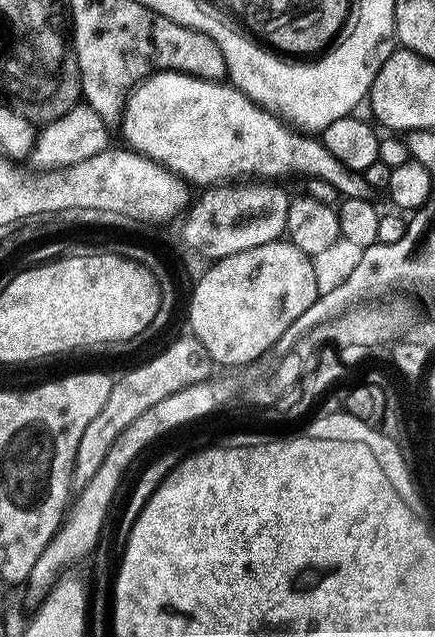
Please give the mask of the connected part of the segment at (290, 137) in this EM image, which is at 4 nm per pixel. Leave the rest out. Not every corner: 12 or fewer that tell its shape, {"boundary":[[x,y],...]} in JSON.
{"boundary":[[164,71],[127,100],[130,149],[188,183],[329,180],[372,200],[322,141],[230,84]]}

